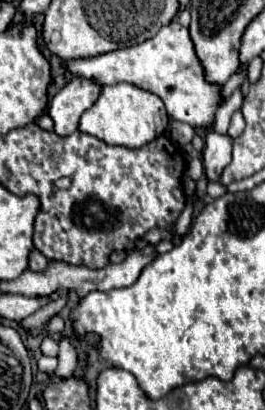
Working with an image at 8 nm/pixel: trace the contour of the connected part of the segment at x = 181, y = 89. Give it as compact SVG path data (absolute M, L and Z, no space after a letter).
M171 21L167 27L161 27L161 31L153 39L111 53L67 61L65 69L75 77L95 81L97 85L131 83L139 89L155 93L165 103L165 109L171 119L189 123L195 129L211 127L215 111L221 103L221 87L211 87L211 83L203 79L203 67L199 67L199 59L195 59L195 49L191 47L189 31L177 21Z

